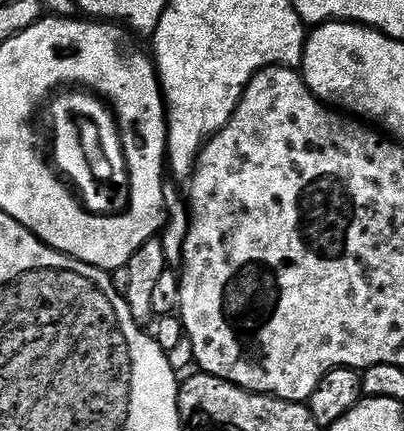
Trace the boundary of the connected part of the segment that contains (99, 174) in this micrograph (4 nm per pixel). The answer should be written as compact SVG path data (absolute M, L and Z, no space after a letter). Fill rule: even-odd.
M110 110L107 119L112 121L93 121L87 117L77 115L73 121L77 139L75 137L51 137L51 159L56 170L71 184L82 203L93 212L94 215L120 215L128 208L131 202L131 188L129 186L129 167L125 163L125 154L121 144L121 130L117 128L116 118Z

